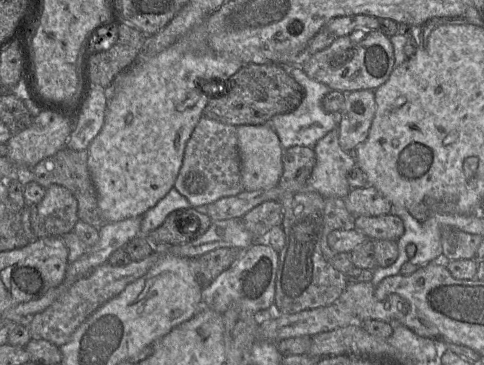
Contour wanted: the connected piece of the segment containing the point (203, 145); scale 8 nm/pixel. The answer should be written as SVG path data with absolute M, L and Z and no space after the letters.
M202 116L186 143L182 166L174 188L193 208L205 208L221 198L243 192L237 126Z

